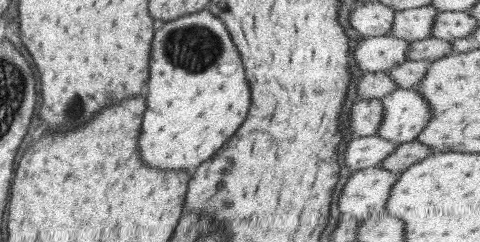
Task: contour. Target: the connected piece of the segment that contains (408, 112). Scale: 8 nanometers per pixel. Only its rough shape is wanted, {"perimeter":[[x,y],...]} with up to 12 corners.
{"perimeter":[[413,88],[378,99],[376,135],[409,142],[425,129],[428,103]]}

